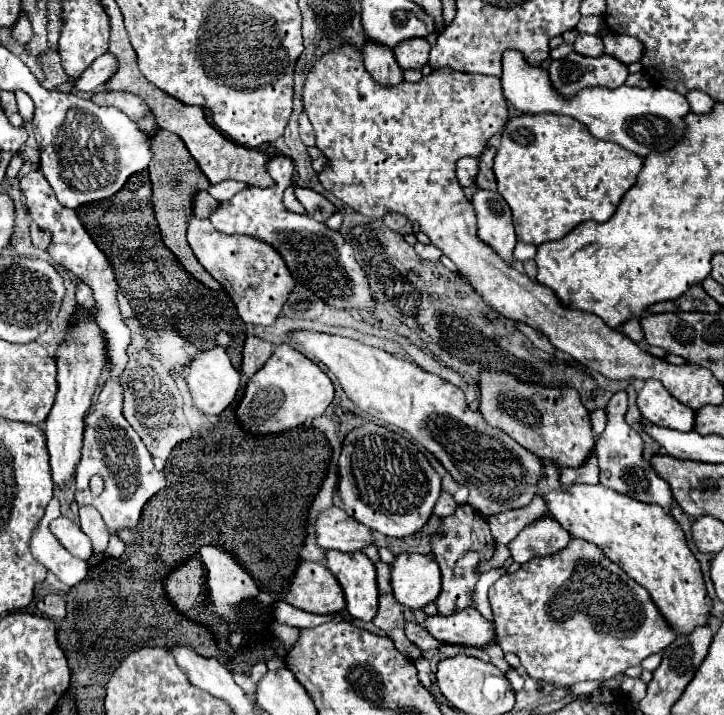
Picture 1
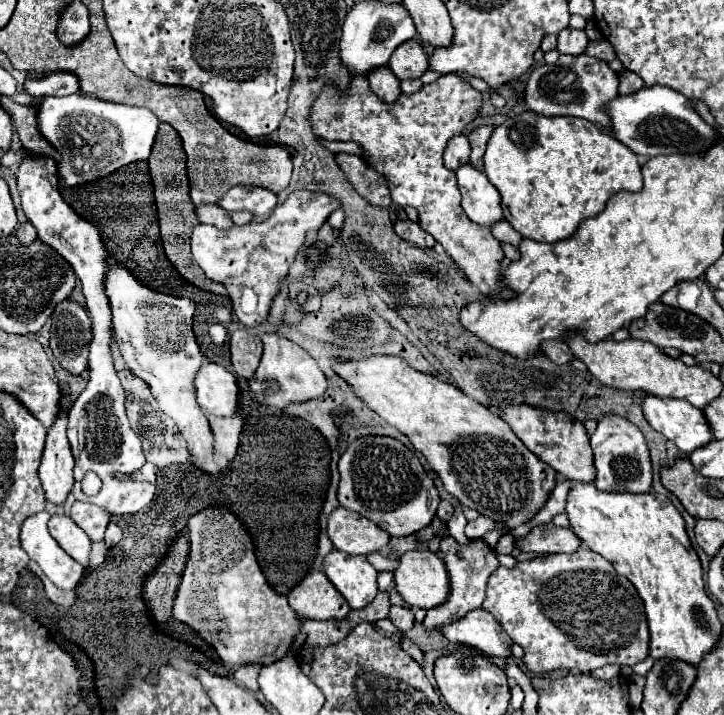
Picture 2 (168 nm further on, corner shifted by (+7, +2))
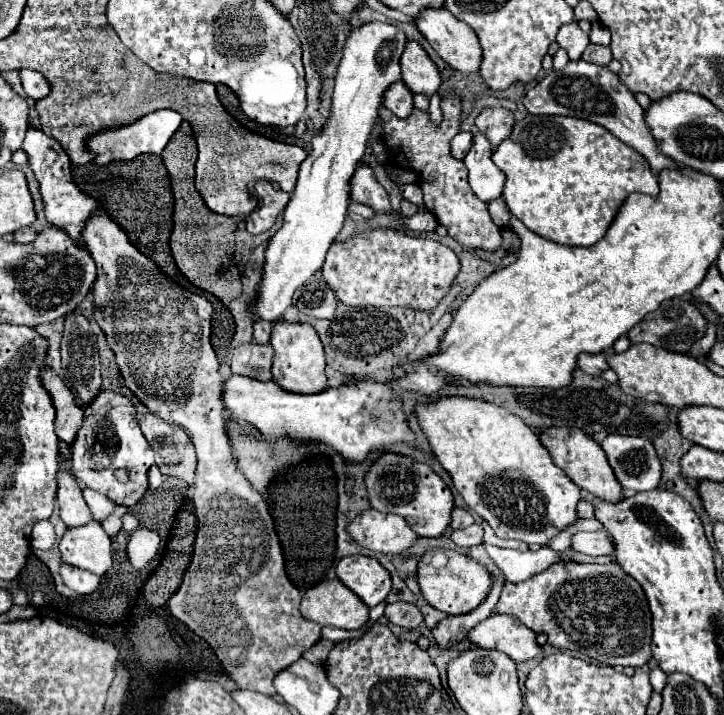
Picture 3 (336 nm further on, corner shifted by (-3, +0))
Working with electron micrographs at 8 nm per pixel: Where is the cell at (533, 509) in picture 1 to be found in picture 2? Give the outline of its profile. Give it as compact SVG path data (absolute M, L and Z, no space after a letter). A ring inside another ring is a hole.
M479 516L477 520L467 522L465 536L467 536L467 538L481 538L481 536L485 536L485 534L491 532L491 530L501 530L501 526L503 526L503 524L491 520L491 518L487 518L487 516Z

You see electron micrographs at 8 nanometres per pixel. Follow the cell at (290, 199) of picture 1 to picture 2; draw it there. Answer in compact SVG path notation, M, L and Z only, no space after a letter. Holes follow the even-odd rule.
M233 186L217 204L229 210L249 210L257 216L267 216L277 206L277 194L261 186Z

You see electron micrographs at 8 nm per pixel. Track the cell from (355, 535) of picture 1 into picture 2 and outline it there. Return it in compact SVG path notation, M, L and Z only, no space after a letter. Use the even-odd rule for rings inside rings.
M337 508L329 514L327 536L337 550L347 554L377 552L389 542L389 534L375 526L375 522L345 508Z

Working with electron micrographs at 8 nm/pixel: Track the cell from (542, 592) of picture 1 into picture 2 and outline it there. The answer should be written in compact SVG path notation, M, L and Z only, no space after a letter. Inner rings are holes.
M583 546L571 554L539 556L519 562L513 568L499 566L489 576L483 608L491 612L507 636L523 648L523 664L535 676L543 676L553 670L587 674L605 664L633 666L649 656L649 626L641 596L603 556Z

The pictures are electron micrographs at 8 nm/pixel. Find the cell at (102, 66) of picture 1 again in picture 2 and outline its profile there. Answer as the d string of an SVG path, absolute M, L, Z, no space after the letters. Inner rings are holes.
M53 72L43 78L29 78L25 82L25 90L35 96L43 98L45 94L49 96L67 96L67 94L77 94L79 92L79 78L73 72Z

